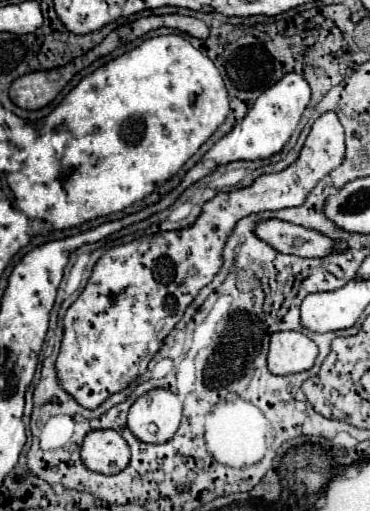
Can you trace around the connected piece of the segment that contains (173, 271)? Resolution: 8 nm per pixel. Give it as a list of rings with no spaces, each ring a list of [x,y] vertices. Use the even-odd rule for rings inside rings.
[[[325,112],[319,120],[315,120],[313,130],[305,140],[299,158],[287,170],[277,174],[265,174],[257,178],[255,184],[249,188],[217,194],[213,200],[205,202],[201,216],[191,228],[175,232],[159,232],[155,236],[145,236],[141,240],[107,250],[95,264],[85,290],[65,312],[61,352],[55,362],[61,388],[71,398],[75,398],[75,402],[81,404],[83,408],[95,410],[111,394],[121,392],[131,382],[135,382],[135,378],[147,370],[147,364],[161,350],[163,340],[183,318],[185,308],[195,300],[199,290],[215,278],[215,274],[223,266],[223,248],[237,220],[265,210],[283,210],[291,206],[301,206],[307,200],[309,192],[317,186],[317,182],[329,172],[333,172],[337,166],[341,166],[343,160],[345,160],[343,126],[339,124],[339,118],[333,112]]]

